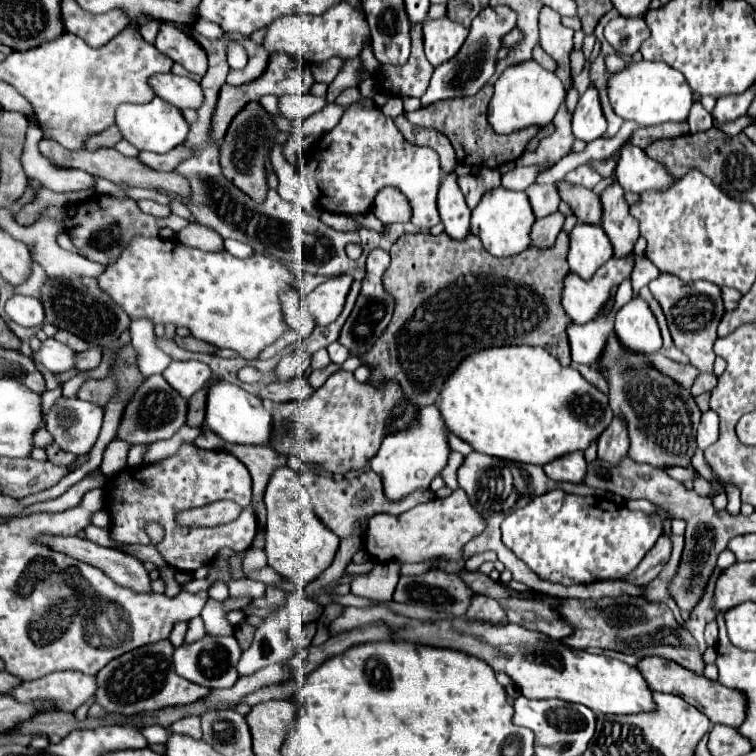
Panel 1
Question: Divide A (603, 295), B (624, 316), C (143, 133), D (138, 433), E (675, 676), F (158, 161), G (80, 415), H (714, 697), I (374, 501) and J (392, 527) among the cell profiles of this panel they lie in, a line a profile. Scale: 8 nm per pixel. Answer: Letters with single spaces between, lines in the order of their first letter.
A
B
C
D
E H
F
G
I
J

